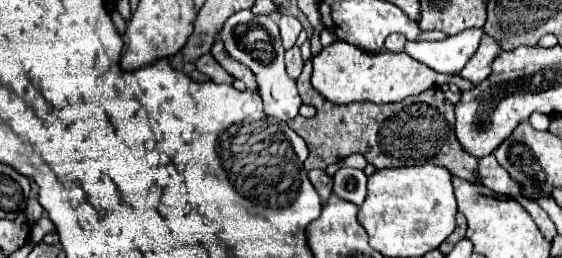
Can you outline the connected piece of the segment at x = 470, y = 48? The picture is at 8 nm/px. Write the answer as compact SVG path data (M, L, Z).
M469 28L441 42L407 42L405 52L435 72L461 72L479 47L483 28Z

